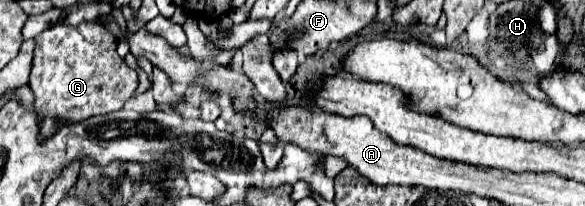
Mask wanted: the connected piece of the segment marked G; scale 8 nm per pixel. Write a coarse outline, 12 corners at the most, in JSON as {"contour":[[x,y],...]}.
{"contour":[[98,21],[36,37],[42,135],[122,109],[138,75]]}

